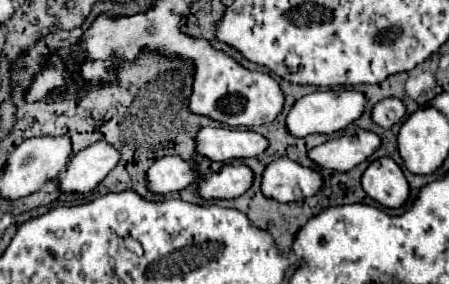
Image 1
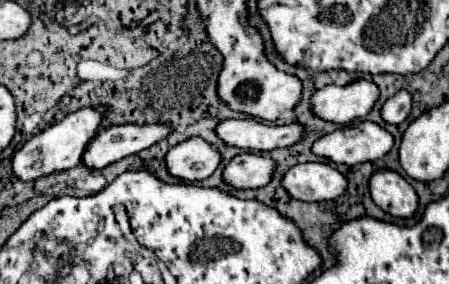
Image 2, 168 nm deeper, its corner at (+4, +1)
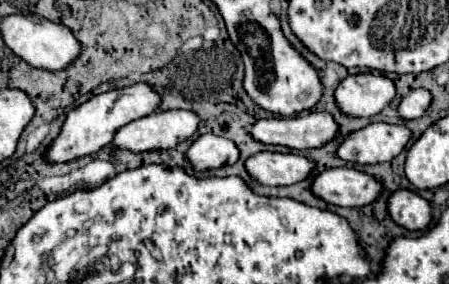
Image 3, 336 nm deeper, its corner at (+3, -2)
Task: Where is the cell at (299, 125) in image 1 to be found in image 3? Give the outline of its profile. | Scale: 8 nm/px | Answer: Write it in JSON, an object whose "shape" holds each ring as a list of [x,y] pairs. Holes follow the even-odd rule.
{"shape":[[[363,74],[347,76],[335,90],[335,102],[341,114],[353,118],[371,118],[379,114],[395,96],[395,86],[387,76]]]}

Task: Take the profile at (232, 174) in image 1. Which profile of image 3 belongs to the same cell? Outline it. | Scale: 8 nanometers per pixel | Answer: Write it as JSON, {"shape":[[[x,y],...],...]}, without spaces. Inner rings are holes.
{"shape":[[[259,152],[245,160],[247,174],[263,186],[287,186],[295,184],[313,170],[313,162],[297,154]]]}

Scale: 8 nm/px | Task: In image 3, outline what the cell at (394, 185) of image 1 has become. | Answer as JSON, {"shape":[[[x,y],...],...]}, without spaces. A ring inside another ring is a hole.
{"shape":[[[407,188],[391,192],[387,200],[387,210],[393,222],[407,230],[423,230],[431,222],[429,202]]]}

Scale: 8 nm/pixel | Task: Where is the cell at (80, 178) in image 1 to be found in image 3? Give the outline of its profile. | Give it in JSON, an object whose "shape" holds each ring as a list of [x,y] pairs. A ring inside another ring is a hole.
{"shape":[[[191,110],[155,112],[119,128],[111,144],[117,150],[129,150],[135,154],[151,150],[169,150],[193,136],[197,124],[199,118]]]}

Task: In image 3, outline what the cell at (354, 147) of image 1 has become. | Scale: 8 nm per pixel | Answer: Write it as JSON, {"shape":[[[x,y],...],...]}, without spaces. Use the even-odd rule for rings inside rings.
{"shape":[[[369,124],[347,134],[337,156],[353,164],[379,164],[393,160],[409,142],[411,132],[399,124]]]}

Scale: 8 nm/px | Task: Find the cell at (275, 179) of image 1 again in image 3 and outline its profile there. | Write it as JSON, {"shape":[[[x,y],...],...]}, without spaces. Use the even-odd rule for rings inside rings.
{"shape":[[[329,168],[313,178],[311,192],[335,206],[365,206],[381,194],[381,184],[355,168]]]}

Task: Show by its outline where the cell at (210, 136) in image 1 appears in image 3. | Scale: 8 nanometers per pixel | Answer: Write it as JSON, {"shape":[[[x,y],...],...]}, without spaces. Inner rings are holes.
{"shape":[[[311,112],[283,120],[257,120],[251,126],[251,136],[263,144],[287,146],[293,150],[319,148],[333,140],[339,126],[327,112]]]}

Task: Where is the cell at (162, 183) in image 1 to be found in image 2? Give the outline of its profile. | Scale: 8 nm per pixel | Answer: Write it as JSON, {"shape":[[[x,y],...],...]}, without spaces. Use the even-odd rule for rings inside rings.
{"shape":[[[190,137],[172,147],[166,155],[168,171],[184,181],[202,181],[210,177],[220,161],[220,151],[202,137]]]}

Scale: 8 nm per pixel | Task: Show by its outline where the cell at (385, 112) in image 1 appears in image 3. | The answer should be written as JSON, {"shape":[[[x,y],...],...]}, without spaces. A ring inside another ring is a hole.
{"shape":[[[417,88],[417,90],[413,90],[413,92],[409,92],[407,96],[401,98],[401,102],[399,102],[399,106],[397,106],[397,114],[399,114],[403,120],[421,118],[429,104],[431,104],[431,94],[429,94],[429,90]]]}

